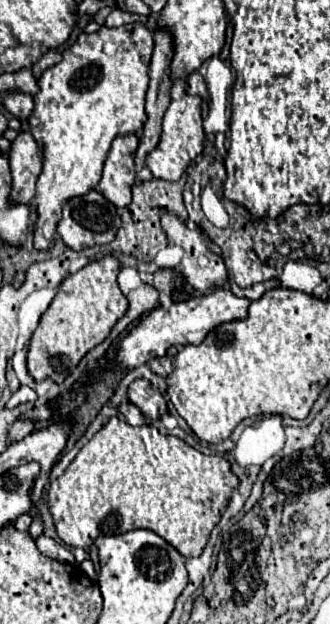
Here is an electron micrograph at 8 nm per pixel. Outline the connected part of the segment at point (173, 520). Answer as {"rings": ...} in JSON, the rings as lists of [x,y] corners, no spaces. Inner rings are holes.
{"rings":[[[113,416],[79,450],[71,466],[55,482],[51,482],[47,504],[57,528],[57,536],[67,546],[89,550],[97,536],[115,536],[129,530],[147,528],[165,538],[185,558],[189,558],[203,552],[213,526],[221,518],[221,510],[229,504],[229,498],[237,486],[239,478],[233,474],[229,460],[225,460],[223,456],[205,456],[181,438],[159,434],[155,426],[143,424],[139,428],[133,428],[125,420]]]}

